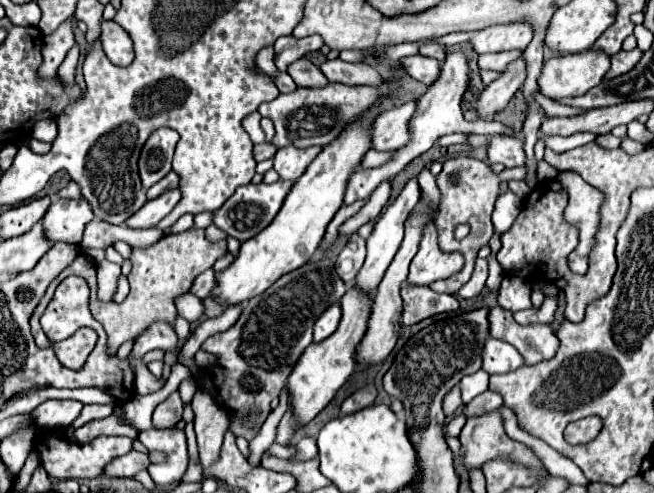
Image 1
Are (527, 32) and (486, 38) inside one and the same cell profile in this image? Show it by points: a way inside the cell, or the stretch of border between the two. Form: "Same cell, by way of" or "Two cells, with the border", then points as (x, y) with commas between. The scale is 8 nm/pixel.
Same cell, by way of (518, 28)

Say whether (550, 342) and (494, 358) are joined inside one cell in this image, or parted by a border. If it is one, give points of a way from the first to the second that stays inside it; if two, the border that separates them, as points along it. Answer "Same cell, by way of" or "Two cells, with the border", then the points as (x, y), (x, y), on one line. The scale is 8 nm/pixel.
Two cells, with the border (491, 337), (511, 343), (517, 351), (522, 353), (526, 364)

